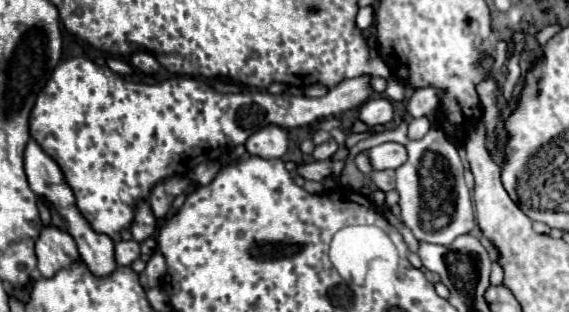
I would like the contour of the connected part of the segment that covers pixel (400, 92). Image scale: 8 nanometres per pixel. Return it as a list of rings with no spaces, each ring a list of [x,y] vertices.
[[[392,77],[388,79],[388,83],[390,83],[390,85],[388,85],[388,89],[386,89],[386,95],[388,95],[390,99],[396,99],[398,103],[402,103],[402,101],[404,101],[404,87],[398,85]]]

